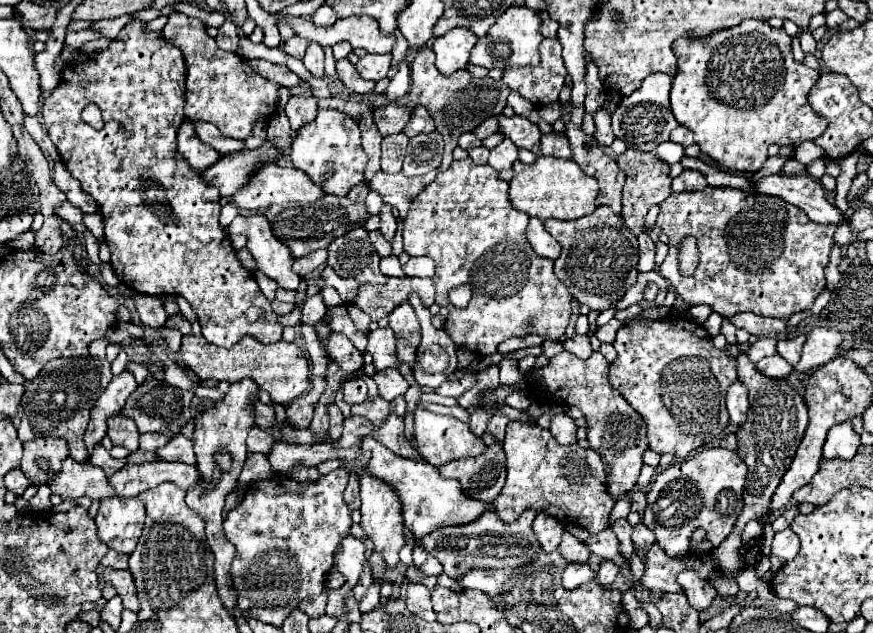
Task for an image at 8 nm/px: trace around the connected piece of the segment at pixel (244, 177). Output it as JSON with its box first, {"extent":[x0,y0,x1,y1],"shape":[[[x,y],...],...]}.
{"extent":[200,141,278,197],"shape":[[[268,141],[256,149],[256,151],[240,151],[222,157],[216,165],[208,167],[206,171],[200,173],[208,185],[214,185],[222,197],[232,197],[250,177],[250,173],[264,161],[276,161],[278,153],[276,147],[270,145]]]}

